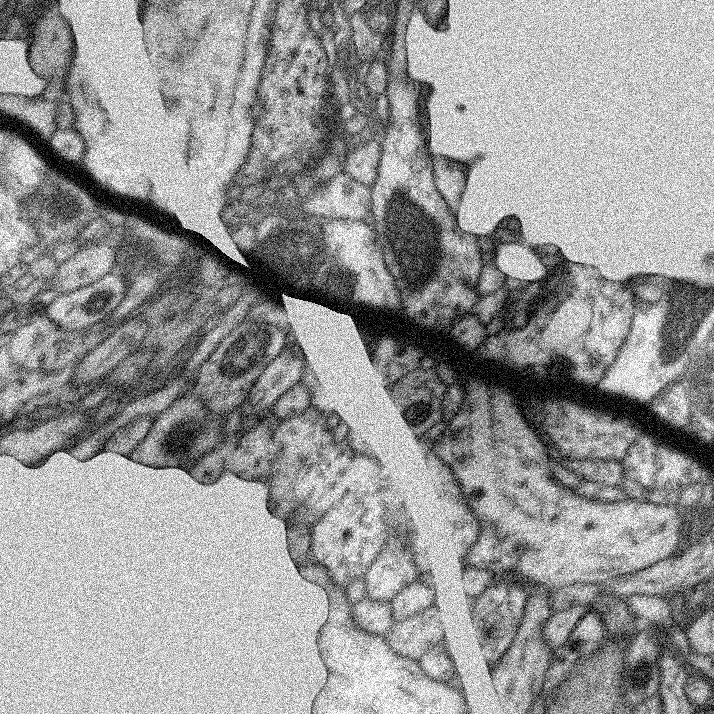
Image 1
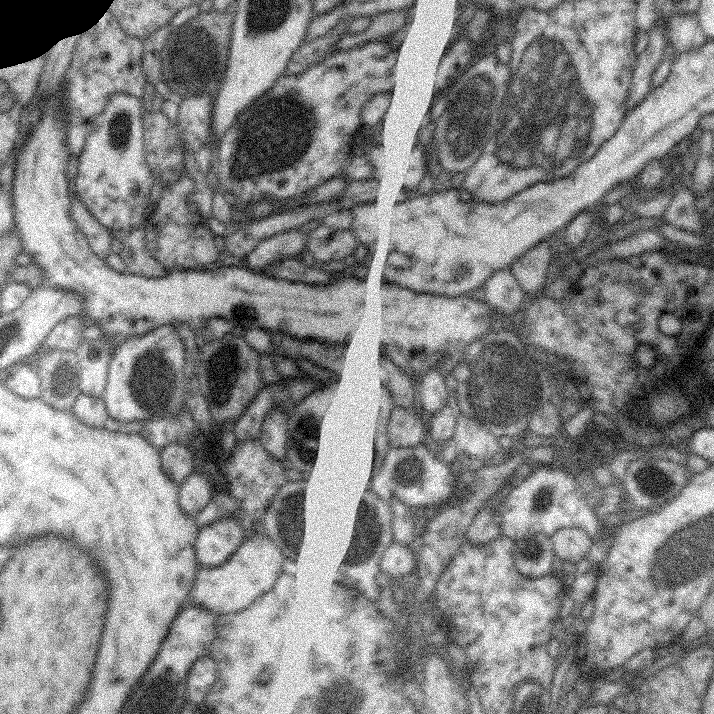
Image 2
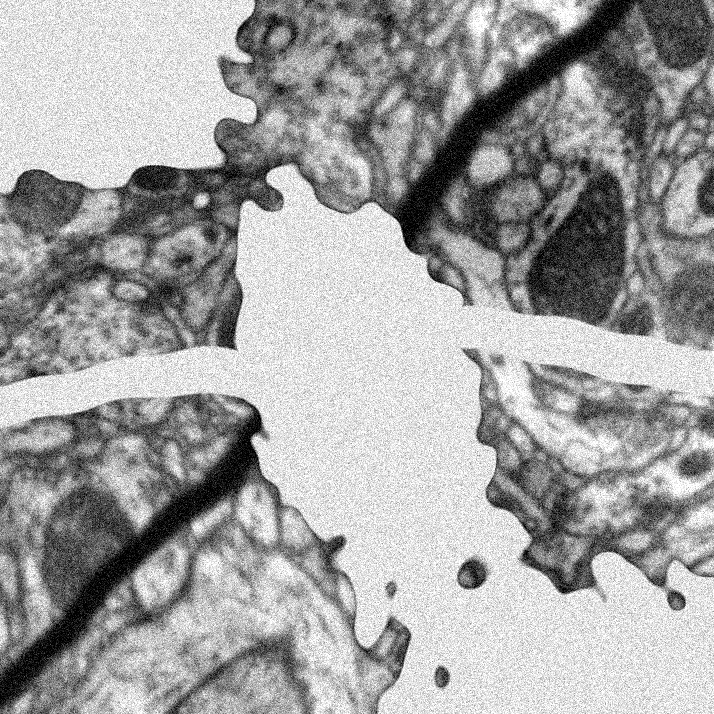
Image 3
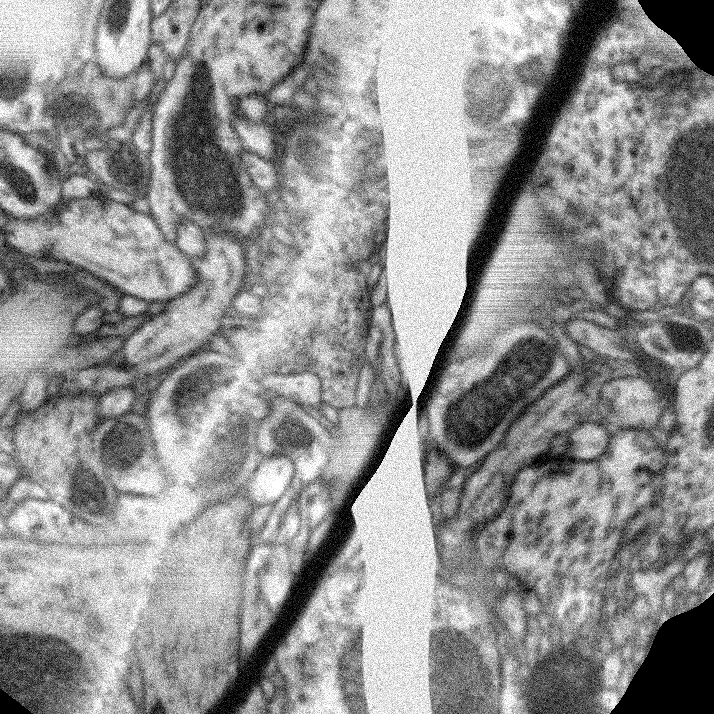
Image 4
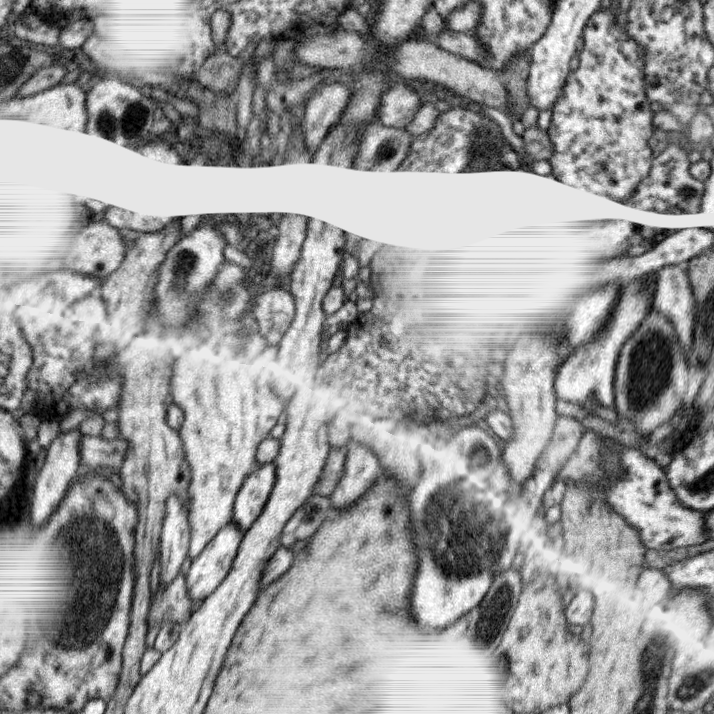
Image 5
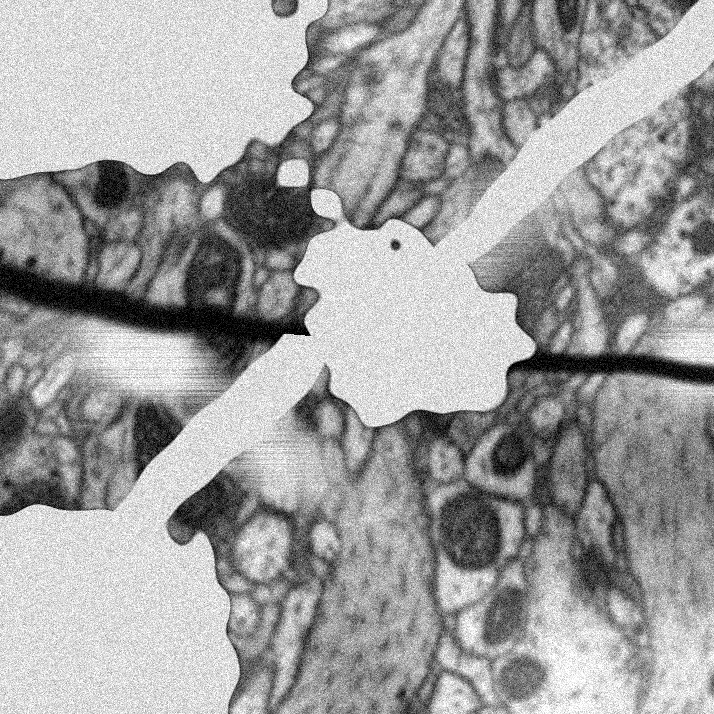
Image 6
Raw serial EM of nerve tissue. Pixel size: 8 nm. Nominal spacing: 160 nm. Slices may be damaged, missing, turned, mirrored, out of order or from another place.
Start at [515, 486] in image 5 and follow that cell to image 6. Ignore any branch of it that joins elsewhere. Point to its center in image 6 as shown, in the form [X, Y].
[588, 344]

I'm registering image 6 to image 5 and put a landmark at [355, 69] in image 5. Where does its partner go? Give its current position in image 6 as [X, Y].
[353, 125]

